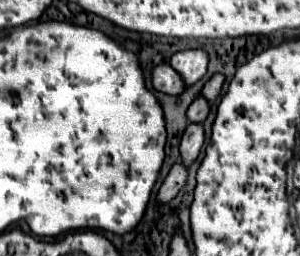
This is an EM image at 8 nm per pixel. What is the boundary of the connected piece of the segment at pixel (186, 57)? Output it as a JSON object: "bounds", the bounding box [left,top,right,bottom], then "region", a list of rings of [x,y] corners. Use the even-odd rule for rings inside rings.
{"bounds":[169,49,209,85],"region":[[[187,49],[187,51],[175,53],[169,63],[185,77],[187,85],[193,85],[207,73],[209,55],[203,49]]]}

